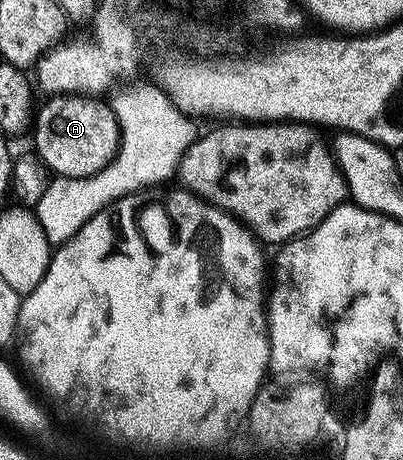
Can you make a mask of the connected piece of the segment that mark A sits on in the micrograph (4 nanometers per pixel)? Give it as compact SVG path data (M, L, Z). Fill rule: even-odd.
M78 92L50 96L39 110L37 107L32 118L33 130L33 149L42 165L65 179L91 177L109 165L119 150L117 118L98 96L83 96Z

